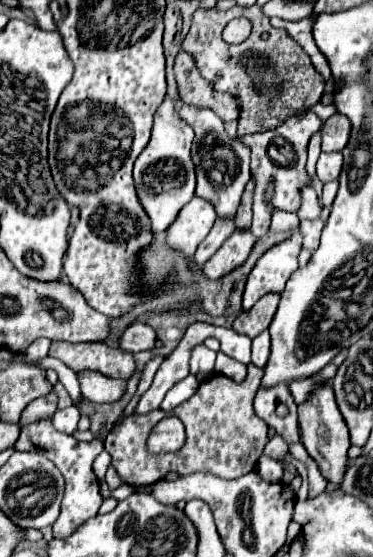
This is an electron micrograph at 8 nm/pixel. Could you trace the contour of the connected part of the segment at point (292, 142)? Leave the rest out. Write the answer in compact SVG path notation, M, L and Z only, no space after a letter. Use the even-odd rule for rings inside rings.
M301 113L295 117L289 117L281 127L263 131L257 135L243 135L237 137L241 143L245 143L251 149L251 175L255 181L255 195L253 195L253 225L251 231L259 239L267 233L269 223L271 223L271 211L263 201L263 191L267 187L267 181L273 177L275 179L275 195L273 195L273 205L285 211L297 211L301 205L301 189L303 185L311 185L307 173L305 173L305 161L307 161L307 143L311 135L321 127L321 119L313 113Z

